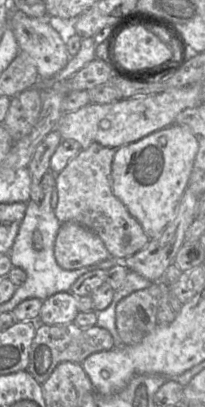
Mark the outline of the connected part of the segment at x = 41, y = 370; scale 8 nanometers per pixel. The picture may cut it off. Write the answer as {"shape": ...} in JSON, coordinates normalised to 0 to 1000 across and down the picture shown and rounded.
{"shape":[[[185,791],[185,808],[151,845],[132,912],[185,941],[210,943],[283,894],[317,887],[400,892],[444,870],[541,860],[556,853],[561,838],[541,818],[478,799],[400,806],[361,791],[288,799]]]}

